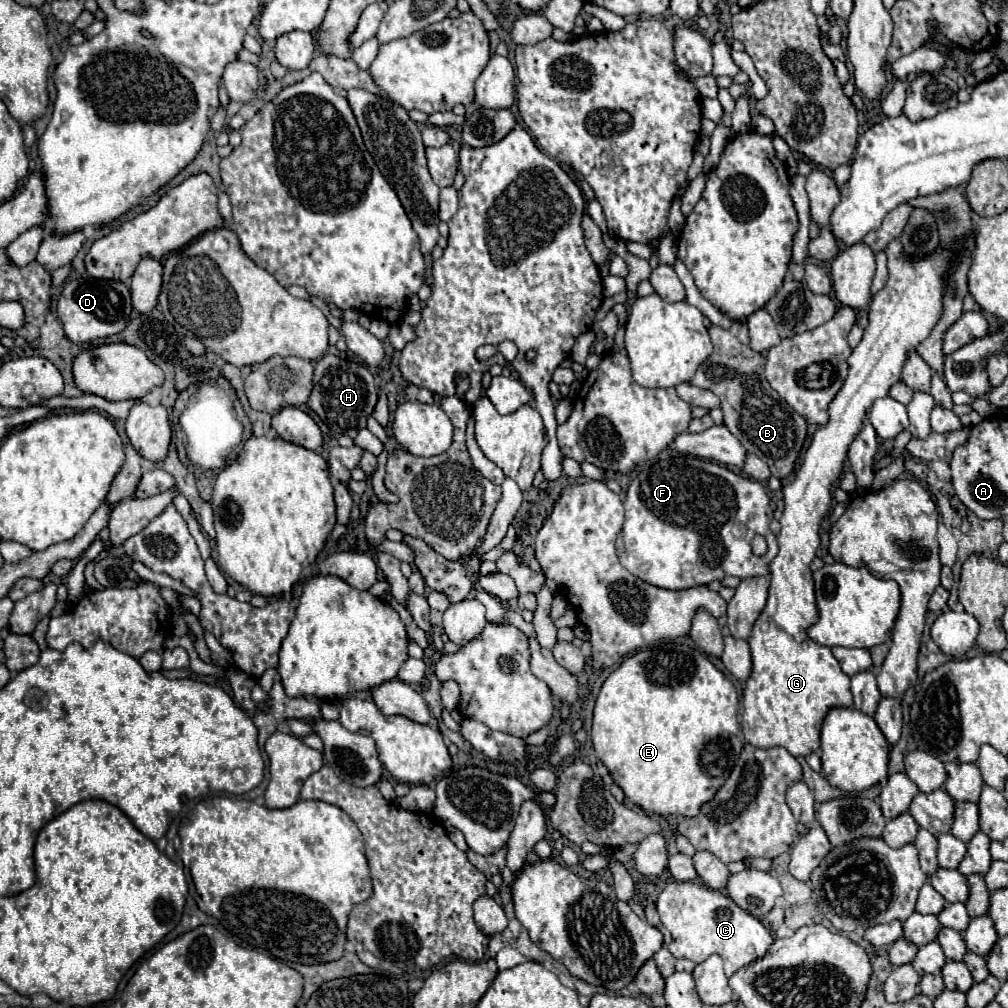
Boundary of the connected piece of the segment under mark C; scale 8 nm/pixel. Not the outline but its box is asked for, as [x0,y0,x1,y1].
[656,881,774,977]

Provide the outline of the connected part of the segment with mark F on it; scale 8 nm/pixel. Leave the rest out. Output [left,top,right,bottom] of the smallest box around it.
[616,457,778,589]

